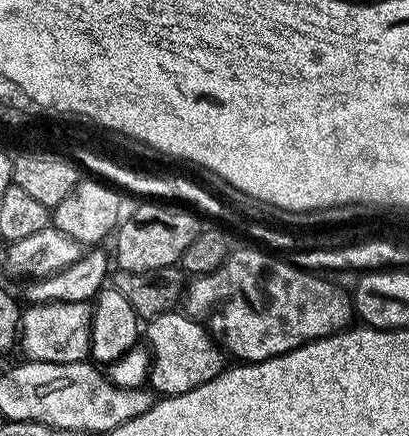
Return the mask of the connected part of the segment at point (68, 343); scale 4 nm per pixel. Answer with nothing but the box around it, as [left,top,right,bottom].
[18,302,91,364]

